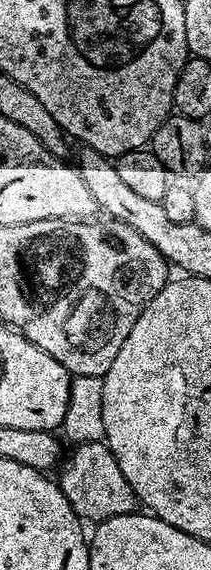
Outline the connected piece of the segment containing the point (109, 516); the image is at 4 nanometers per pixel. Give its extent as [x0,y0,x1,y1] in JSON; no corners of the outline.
[59,444,139,526]

